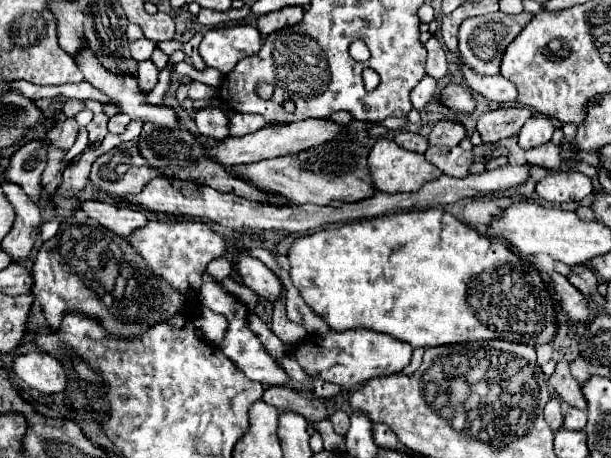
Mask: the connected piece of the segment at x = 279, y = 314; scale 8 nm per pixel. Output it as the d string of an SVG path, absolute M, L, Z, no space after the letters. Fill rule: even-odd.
M283 298L283 302L277 302L277 306L273 306L271 330L273 330L275 336L281 338L285 344L297 342L297 340L301 340L301 338L307 336L307 332L305 332L303 326L293 324L293 322L287 318L287 312L285 312L285 298Z

